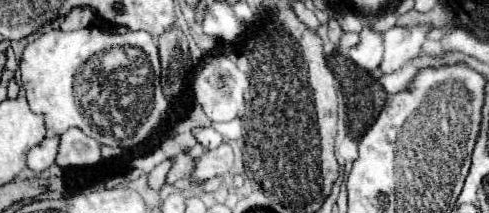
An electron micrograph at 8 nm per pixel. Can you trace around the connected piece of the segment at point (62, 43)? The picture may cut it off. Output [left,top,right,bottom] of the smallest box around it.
[19,25,175,149]

